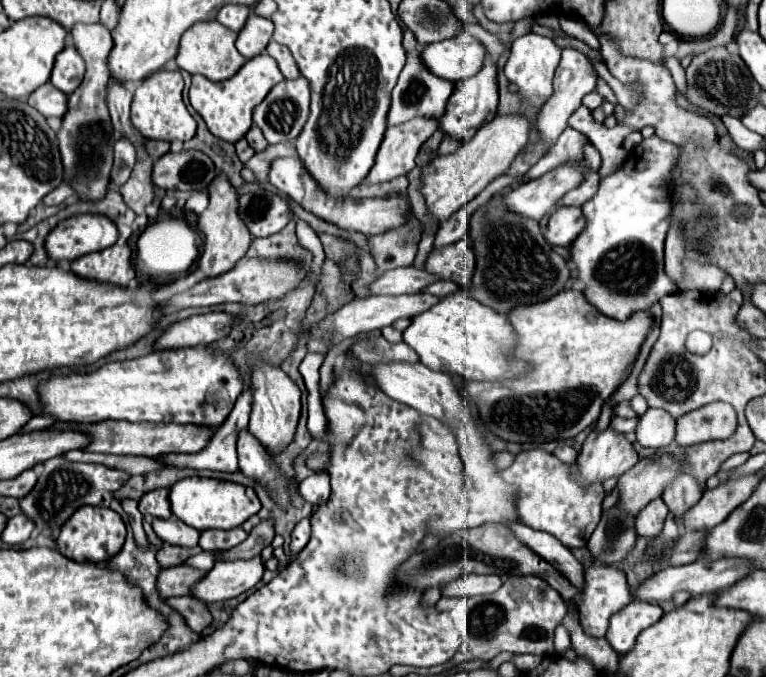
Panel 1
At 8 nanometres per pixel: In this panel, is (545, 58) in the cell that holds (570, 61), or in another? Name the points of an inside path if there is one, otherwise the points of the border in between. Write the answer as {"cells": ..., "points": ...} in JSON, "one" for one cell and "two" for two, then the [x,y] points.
{"cells":"two","points":[[539,110],[553,96],[553,79],[561,60],[561,47]]}

